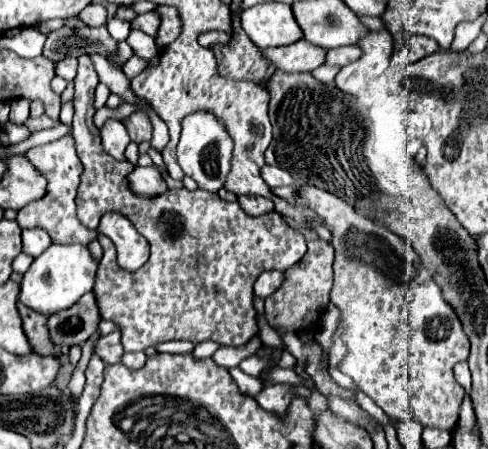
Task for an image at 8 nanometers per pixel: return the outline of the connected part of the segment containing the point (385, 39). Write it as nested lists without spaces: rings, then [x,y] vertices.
[[[387,30],[369,32],[369,36],[365,36],[357,46],[363,50],[363,56],[353,64],[343,66],[335,76],[335,86],[345,94],[355,94],[361,84],[383,74],[393,54],[393,38]]]

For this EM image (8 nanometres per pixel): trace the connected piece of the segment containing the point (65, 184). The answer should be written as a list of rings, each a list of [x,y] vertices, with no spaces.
[[[67,134],[55,142],[49,142],[45,146],[37,146],[25,152],[25,158],[33,164],[37,172],[41,172],[47,180],[47,192],[43,198],[31,202],[29,206],[21,208],[17,214],[17,224],[21,228],[45,228],[55,244],[83,244],[87,246],[97,232],[85,228],[75,212],[75,196],[79,188],[79,176],[81,176],[81,162],[75,150],[75,140]]]

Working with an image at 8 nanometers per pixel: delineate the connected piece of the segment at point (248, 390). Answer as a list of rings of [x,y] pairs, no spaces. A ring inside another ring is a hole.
[[[231,368],[229,372],[231,372],[233,380],[237,382],[239,390],[241,390],[245,396],[251,396],[251,398],[255,398],[255,396],[257,396],[257,392],[261,392],[261,388],[263,388],[263,382],[261,382],[259,378],[247,376],[247,374],[243,374],[239,368]]]

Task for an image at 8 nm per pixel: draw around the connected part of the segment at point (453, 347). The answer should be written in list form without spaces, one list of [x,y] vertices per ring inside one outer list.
[[[315,186],[301,188],[299,198],[303,204],[319,212],[319,216],[333,230],[331,246],[335,248],[335,282],[331,290],[331,302],[341,310],[337,330],[341,332],[347,348],[347,356],[341,362],[339,370],[351,376],[359,390],[365,392],[389,418],[407,420],[409,416],[413,416],[423,426],[453,430],[465,396],[461,384],[453,376],[453,366],[467,360],[469,338],[463,332],[455,310],[447,302],[443,302],[441,288],[433,282],[431,274],[423,268],[419,256],[411,246],[407,260],[407,244],[403,238],[395,236],[385,226],[379,226],[361,216],[345,200]]]

